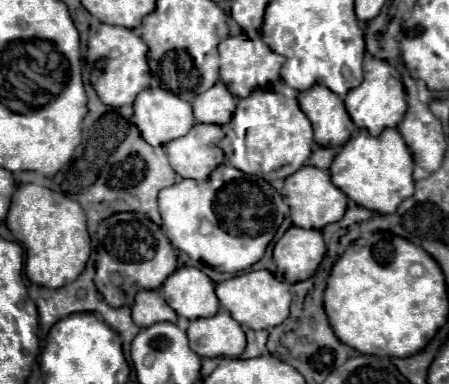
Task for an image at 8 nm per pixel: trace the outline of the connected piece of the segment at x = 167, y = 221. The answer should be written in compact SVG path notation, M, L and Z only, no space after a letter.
M209 177L196 182L196 180L180 180L168 188L162 188L158 194L158 208L162 218L161 228L170 240L174 248L186 252L192 260L204 262L208 266L220 272L238 273L248 270L252 264L256 264L268 246L268 242L274 238L279 226L289 213L289 207L285 204L274 204L275 225L257 236L230 236L220 224L219 219L214 218L213 202L220 186L211 184Z

